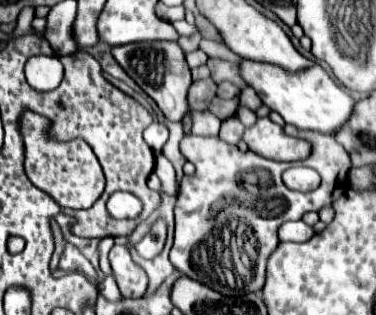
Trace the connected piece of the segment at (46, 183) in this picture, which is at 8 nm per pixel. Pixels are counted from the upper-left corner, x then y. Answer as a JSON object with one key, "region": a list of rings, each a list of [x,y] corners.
{"region":[[[27,110],[21,118],[23,120],[19,122],[19,128],[25,146],[25,174],[29,176],[29,180],[37,188],[53,196],[55,202],[65,208],[75,208],[75,210],[89,208],[105,188],[105,176],[93,150],[81,140],[71,140],[71,142],[47,140],[45,130],[49,126],[49,120],[41,118],[31,110]]]}

